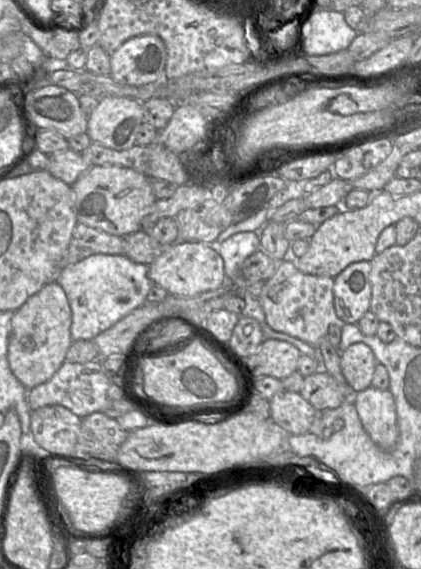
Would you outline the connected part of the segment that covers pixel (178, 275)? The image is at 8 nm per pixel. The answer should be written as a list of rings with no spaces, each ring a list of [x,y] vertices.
[[[180,240],[169,247],[149,265],[149,278],[166,289],[170,295],[193,297],[215,290],[226,283],[224,261],[216,245],[200,241]]]

